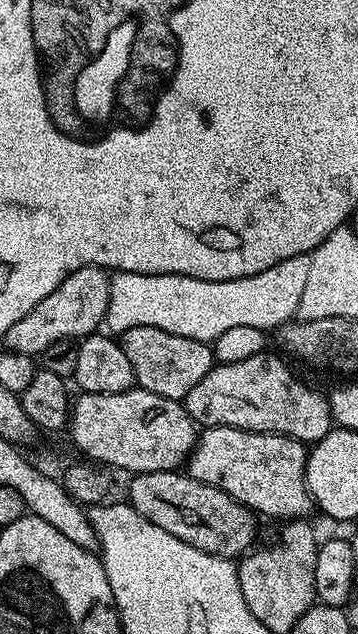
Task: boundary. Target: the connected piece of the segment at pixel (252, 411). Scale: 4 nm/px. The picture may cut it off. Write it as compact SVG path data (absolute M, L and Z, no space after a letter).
M270 353L250 356L238 363L213 365L212 371L202 376L182 399L193 422L204 428L233 426L263 434L286 434L305 444L314 444L330 433L334 429L334 419L329 399L296 378L283 357L275 358Z

